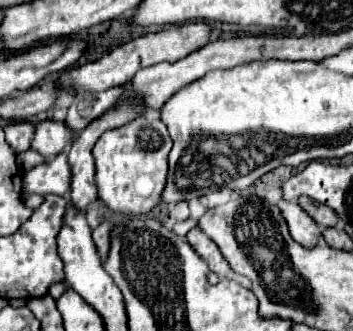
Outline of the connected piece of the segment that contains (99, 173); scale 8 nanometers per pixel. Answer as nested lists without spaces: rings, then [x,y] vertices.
[[[158,114],[140,116],[126,126],[102,134],[102,138],[94,146],[98,198],[114,212],[152,212],[160,204],[166,186],[170,148],[172,138]]]

